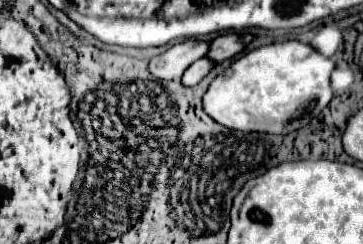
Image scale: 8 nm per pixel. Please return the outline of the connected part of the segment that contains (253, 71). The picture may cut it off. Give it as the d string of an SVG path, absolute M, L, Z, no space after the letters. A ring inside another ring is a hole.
M289 40L247 52L225 68L203 96L203 110L217 124L241 132L289 134L305 128L331 102L329 76L335 64L311 46Z

